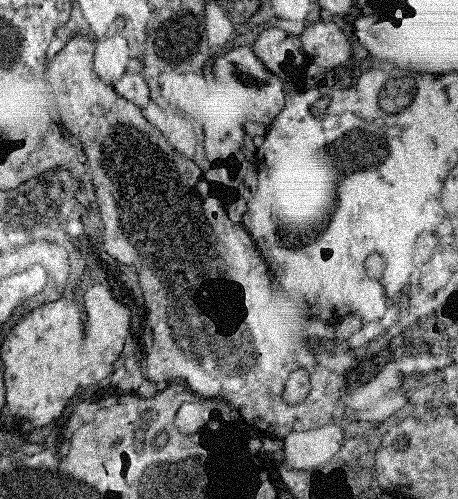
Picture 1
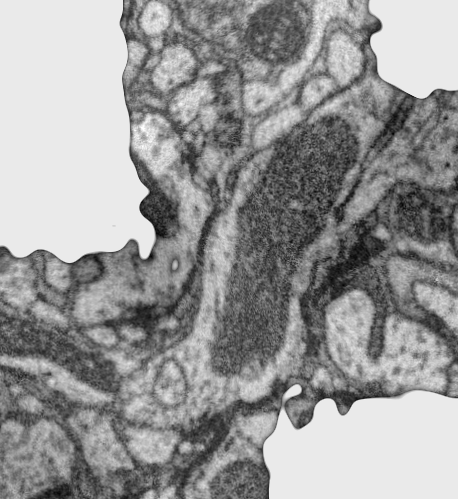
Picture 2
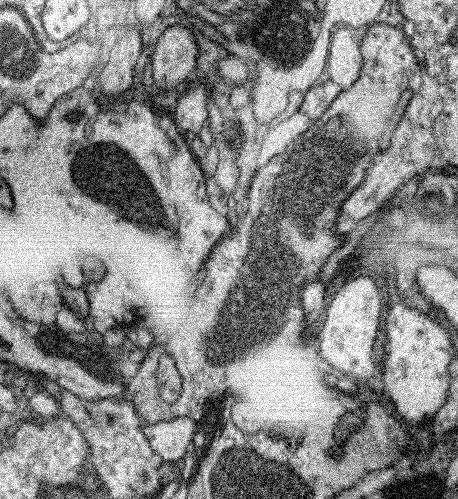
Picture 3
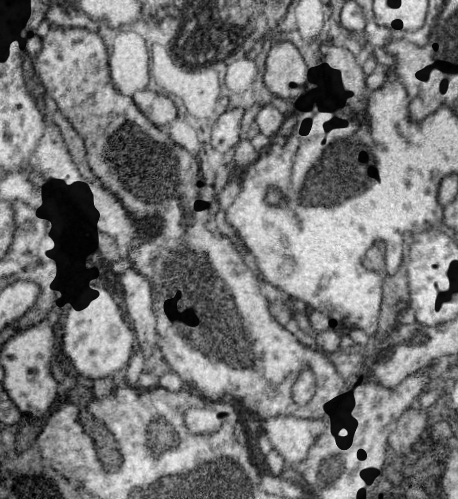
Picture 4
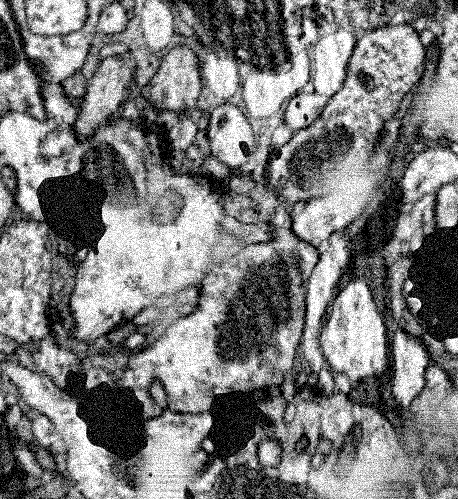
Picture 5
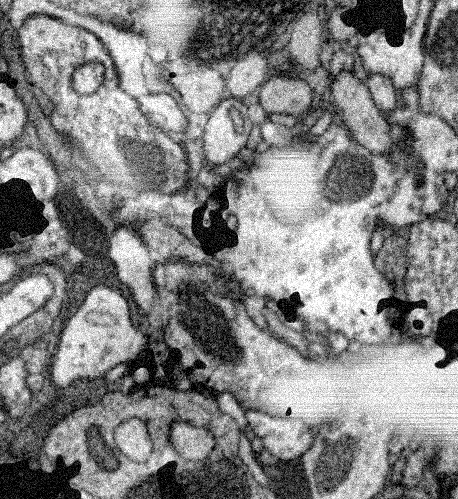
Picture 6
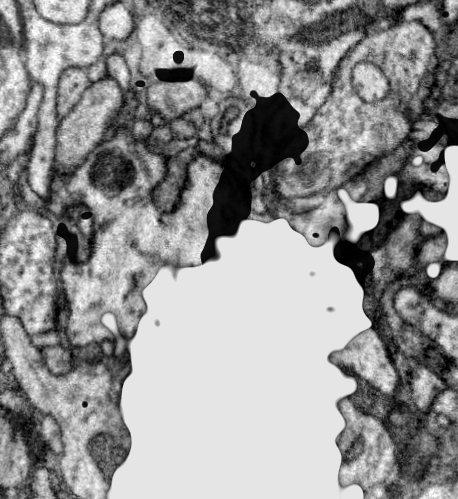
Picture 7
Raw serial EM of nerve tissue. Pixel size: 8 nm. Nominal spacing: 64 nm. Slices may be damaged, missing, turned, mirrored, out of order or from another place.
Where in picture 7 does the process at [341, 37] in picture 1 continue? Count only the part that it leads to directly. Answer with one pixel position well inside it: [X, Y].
[81, 132]

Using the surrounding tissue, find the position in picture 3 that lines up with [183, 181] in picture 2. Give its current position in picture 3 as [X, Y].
[196, 203]

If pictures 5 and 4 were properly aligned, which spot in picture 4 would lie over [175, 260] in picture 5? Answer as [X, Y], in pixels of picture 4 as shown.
[277, 259]

